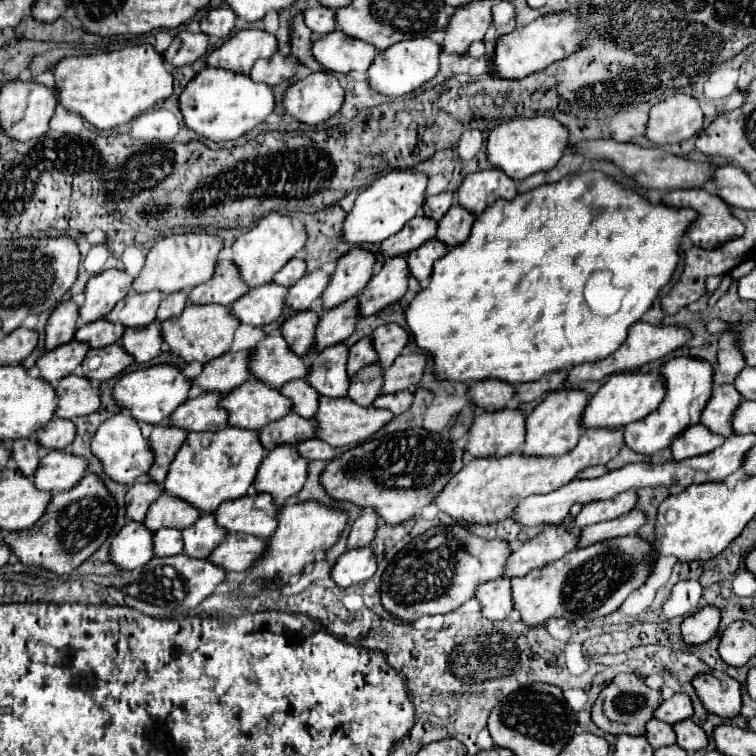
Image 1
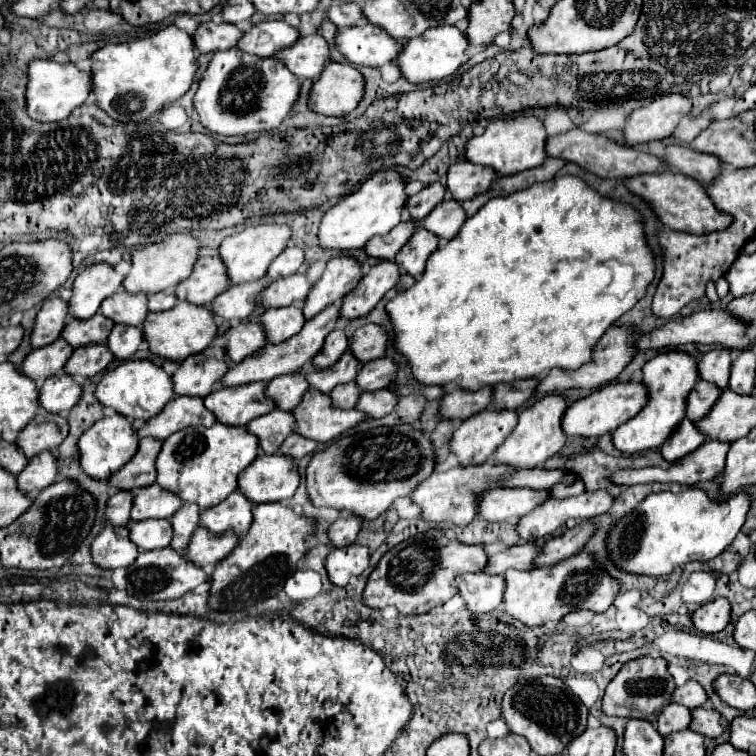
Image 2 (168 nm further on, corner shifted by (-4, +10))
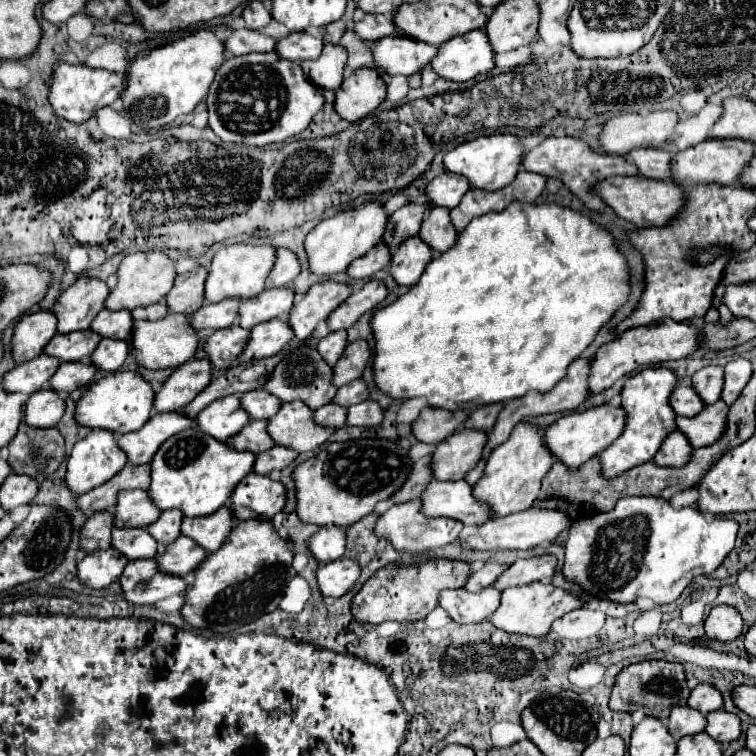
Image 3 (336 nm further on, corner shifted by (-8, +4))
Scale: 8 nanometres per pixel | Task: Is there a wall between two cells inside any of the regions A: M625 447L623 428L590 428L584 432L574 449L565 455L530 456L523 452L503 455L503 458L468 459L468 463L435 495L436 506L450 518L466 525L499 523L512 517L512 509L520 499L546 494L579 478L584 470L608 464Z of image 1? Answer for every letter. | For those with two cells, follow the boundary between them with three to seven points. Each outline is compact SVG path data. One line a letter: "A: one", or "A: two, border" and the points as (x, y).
A: one

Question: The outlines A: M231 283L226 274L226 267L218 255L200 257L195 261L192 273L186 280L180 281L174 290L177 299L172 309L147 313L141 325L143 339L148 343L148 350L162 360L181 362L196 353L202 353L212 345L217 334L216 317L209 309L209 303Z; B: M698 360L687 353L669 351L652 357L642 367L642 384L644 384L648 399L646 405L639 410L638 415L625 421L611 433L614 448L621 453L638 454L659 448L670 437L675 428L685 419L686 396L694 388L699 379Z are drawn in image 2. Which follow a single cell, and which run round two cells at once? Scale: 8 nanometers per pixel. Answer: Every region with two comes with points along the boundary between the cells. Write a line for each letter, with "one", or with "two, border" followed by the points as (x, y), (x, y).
A: two, border (177, 300), (187, 300), (194, 304), (208, 306)
B: one

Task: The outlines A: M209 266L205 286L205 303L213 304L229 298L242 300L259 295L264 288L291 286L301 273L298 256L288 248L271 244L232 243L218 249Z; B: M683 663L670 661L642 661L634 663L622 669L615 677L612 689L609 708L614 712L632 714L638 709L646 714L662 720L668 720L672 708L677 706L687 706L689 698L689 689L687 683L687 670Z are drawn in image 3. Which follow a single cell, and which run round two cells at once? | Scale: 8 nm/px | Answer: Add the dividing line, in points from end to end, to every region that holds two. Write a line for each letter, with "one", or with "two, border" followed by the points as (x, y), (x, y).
A: two, border (279, 248), (276, 251), (271, 271), (266, 277), (265, 287)
B: one

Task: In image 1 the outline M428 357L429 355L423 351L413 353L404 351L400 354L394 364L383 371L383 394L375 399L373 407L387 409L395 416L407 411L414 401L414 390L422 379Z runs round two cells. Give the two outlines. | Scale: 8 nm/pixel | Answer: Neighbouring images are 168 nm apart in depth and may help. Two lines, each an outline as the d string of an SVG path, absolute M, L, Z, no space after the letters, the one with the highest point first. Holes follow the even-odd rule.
M423 351L400 354L394 364L383 371L383 394L414 391L422 379L428 357Z
M413 390L397 391L394 394L380 394L375 399L373 407L387 409L397 416L407 411L414 398L415 392Z

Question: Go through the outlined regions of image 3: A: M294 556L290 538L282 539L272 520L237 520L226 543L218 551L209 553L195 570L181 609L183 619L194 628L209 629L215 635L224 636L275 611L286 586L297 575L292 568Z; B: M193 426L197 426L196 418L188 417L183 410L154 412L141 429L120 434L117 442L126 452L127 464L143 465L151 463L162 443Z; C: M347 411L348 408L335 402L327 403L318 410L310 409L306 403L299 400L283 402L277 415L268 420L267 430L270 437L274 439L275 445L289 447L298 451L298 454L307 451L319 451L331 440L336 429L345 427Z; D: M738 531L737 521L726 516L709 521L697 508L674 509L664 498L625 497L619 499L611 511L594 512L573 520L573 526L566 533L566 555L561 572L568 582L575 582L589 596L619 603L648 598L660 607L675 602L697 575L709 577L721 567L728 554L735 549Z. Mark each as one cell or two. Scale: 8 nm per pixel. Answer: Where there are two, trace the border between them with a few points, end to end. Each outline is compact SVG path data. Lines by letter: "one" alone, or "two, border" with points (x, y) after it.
A: one
B: one
C: two, border (315, 410), (313, 418), (319, 424), (332, 426), (335, 429)
D: one

